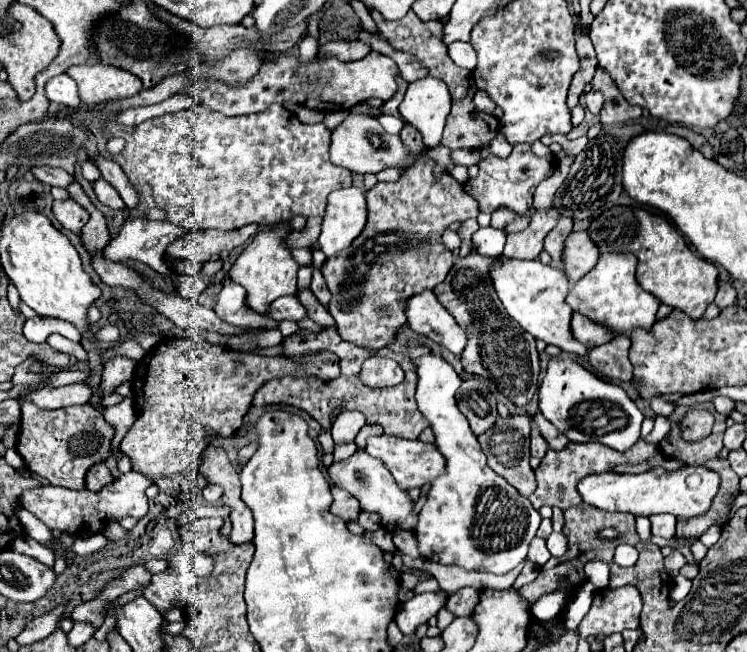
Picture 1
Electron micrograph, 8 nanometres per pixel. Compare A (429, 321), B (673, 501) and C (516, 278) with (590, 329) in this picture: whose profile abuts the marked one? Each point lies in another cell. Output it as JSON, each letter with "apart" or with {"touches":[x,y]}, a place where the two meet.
{"A":"apart","B":"apart","C":{"touches":[573,333]}}

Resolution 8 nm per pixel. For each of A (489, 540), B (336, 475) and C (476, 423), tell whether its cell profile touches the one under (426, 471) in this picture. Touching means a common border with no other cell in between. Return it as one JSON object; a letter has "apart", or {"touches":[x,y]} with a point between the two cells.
{"A":{"touches":[445,462]},"B":{"touches":[386,468]},"C":"apart"}

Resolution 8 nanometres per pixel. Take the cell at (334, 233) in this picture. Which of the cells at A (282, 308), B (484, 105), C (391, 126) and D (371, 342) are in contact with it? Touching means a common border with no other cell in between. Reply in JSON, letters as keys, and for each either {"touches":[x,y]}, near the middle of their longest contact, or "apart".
{"A":"apart","B":"apart","C":"apart","D":{"touches":[359,233]}}

